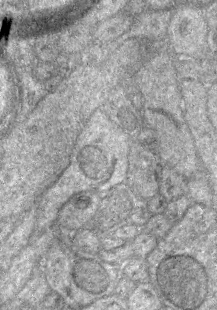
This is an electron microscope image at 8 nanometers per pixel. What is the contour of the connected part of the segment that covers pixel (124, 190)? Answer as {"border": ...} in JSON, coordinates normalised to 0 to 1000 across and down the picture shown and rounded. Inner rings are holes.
{"border":[[[581,590],[456,629],[452,674],[382,739],[424,745],[461,771],[507,765],[525,745],[581,726],[659,735],[700,697],[677,648],[636,635]]]}

